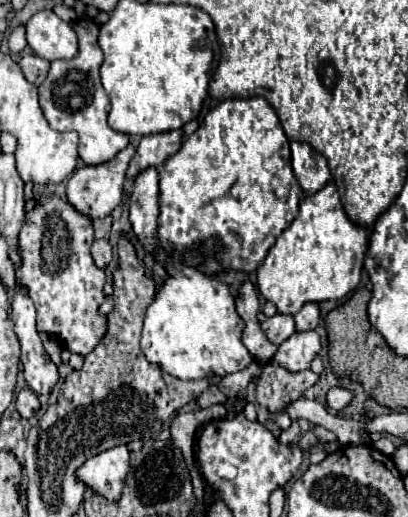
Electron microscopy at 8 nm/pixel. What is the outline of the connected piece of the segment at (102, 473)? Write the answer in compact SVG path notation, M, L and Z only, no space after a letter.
M121 445L87 459L77 469L77 479L97 495L103 495L109 501L117 501L121 497L127 473L129 451L125 445Z

